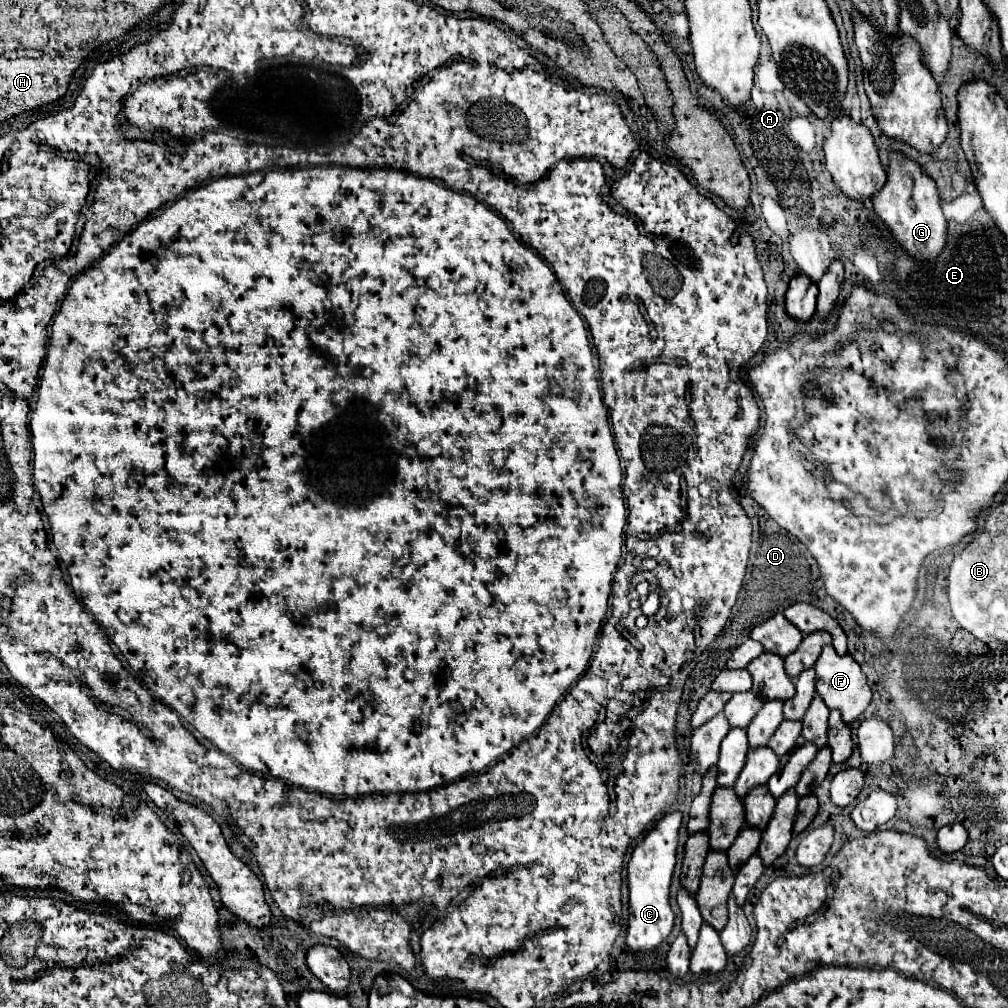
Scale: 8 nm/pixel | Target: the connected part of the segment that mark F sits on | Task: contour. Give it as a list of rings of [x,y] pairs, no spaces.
[[[825,645],[823,653],[819,655],[819,659],[815,663],[815,671],[817,671],[817,687],[815,687],[817,693],[823,697],[823,701],[829,709],[841,711],[845,723],[855,721],[871,703],[871,689],[867,685],[865,673],[861,671],[859,663],[849,653],[837,655],[833,645]]]

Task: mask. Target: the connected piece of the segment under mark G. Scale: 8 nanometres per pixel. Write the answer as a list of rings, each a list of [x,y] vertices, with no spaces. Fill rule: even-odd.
[[[897,157],[889,163],[887,183],[883,185],[881,191],[877,191],[871,197],[873,209],[889,225],[895,239],[903,245],[903,249],[911,257],[915,257],[915,259],[927,259],[927,257],[935,259],[943,251],[945,239],[947,239],[947,223],[945,223],[943,211],[941,211],[937,187],[935,187],[935,181],[917,163],[911,163],[909,167],[911,167],[909,173],[911,173],[913,179],[901,169],[901,161]],[[913,181],[915,181],[915,185],[913,185]],[[911,193],[913,193],[913,201],[915,201],[917,209],[913,209],[909,205]]]

